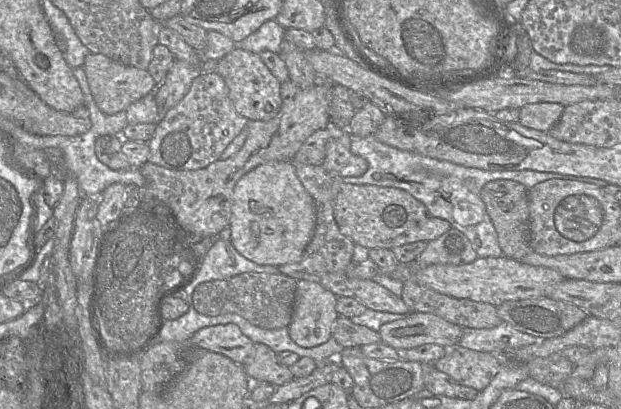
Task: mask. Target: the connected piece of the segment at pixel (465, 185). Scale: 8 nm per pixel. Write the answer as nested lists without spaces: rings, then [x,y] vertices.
[[[374,135],[352,138],[350,150],[354,155],[364,158],[369,166],[361,176],[342,177],[344,183],[394,187],[407,191],[422,202],[432,216],[445,219],[452,227],[460,230],[469,239],[478,257],[481,258],[503,256],[494,225],[480,197],[480,191],[486,183],[494,180],[512,180],[530,189],[536,184],[550,179],[572,180],[572,178],[579,178],[534,170],[487,171],[464,167],[449,161],[400,150],[378,141]]]

